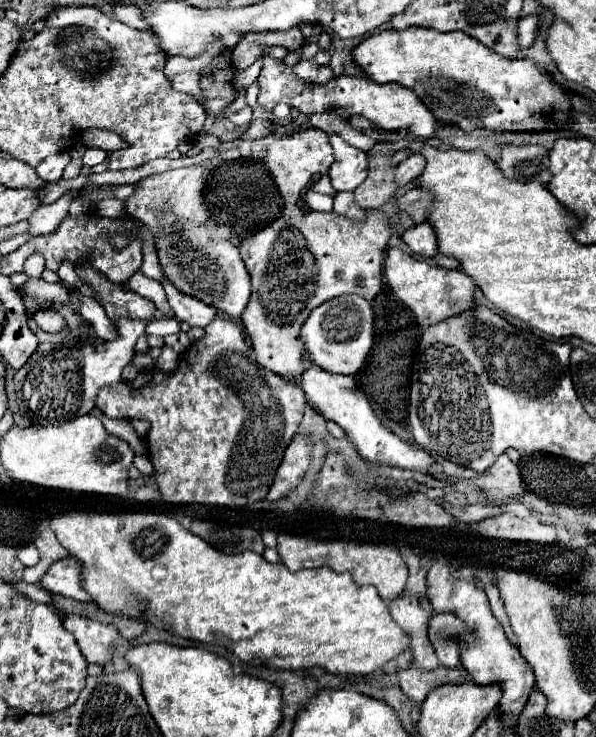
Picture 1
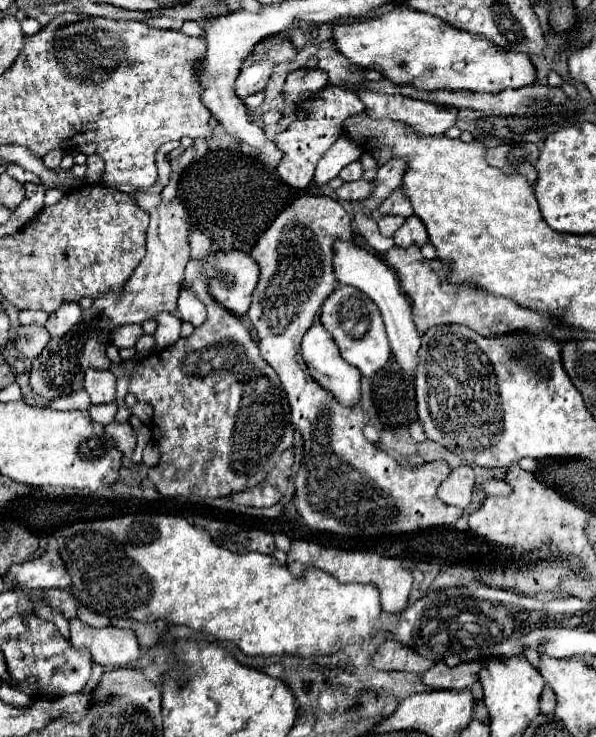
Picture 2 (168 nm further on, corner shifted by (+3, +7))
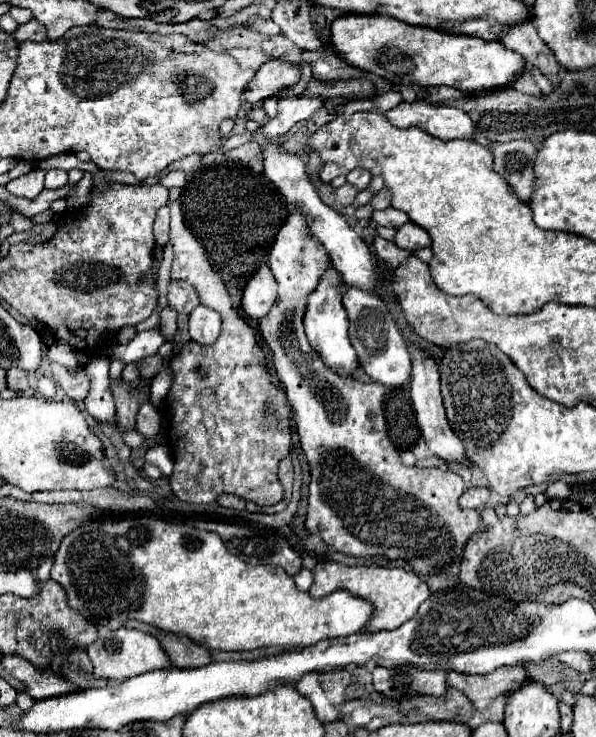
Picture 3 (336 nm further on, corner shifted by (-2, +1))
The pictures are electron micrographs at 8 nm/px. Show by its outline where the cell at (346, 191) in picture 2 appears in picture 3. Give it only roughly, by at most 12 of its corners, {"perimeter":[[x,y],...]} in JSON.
{"perimeter":[[348,184],[334,190],[334,198],[340,206],[354,202],[358,188]]}

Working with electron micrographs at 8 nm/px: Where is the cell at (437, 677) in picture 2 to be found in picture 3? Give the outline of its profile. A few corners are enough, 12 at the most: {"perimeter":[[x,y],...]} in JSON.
{"perimeter":[[526,664],[502,666],[486,676],[448,672],[476,710],[530,680]]}

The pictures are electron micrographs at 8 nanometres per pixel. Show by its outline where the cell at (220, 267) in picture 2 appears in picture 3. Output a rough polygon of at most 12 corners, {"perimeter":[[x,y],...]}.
{"perimeter":[[262,266],[244,288],[242,308],[250,318],[264,318],[274,304],[272,270]]}

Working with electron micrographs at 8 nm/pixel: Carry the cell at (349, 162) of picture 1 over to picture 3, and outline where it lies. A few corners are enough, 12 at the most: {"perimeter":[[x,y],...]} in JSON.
{"perimeter":[[356,168],[346,178],[358,190],[368,188],[372,174]]}

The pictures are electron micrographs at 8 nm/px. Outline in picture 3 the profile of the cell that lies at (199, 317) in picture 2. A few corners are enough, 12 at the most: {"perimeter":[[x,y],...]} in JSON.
{"perimeter":[[198,306],[190,314],[190,336],[202,346],[222,330],[218,312]]}

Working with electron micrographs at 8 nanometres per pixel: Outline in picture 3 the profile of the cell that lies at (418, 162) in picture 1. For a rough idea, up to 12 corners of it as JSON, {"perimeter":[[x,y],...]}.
{"perimeter":[[380,190],[370,200],[374,210],[384,210],[390,206],[390,192]]}

